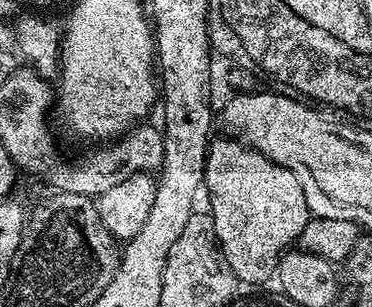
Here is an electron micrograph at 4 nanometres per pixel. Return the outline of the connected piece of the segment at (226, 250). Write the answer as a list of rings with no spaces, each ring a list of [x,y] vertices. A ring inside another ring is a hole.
[[[213,139],[209,143],[204,167],[204,188],[208,192],[209,204],[207,207],[214,222],[220,253],[226,258],[230,270],[234,270],[237,281],[241,285],[264,284],[275,277],[280,257],[299,241],[302,230],[310,219],[306,195],[298,178],[286,166],[272,161],[239,139],[230,139],[232,140]]]

